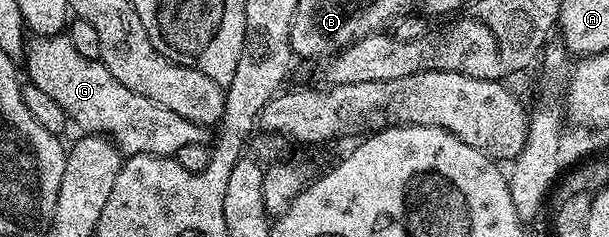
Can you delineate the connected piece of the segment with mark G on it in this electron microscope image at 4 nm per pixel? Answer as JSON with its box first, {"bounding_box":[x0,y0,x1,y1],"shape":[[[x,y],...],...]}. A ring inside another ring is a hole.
{"bounding_box":[26,34,209,157],"shape":[[[67,34],[33,38],[26,47],[27,59],[27,82],[42,89],[46,97],[58,101],[69,120],[81,127],[81,132],[111,139],[125,156],[175,157],[178,149],[186,145],[209,142],[209,128],[194,121],[186,121],[178,117],[178,113],[170,113],[170,109],[126,89],[126,85],[117,81],[114,73],[110,73],[110,69],[106,69],[106,65],[100,62],[99,58],[87,59],[78,53]]]}

